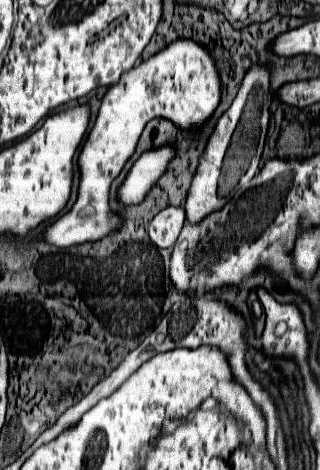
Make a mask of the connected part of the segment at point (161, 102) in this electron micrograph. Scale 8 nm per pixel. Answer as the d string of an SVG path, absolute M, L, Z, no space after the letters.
M173 40L169 48L163 48L159 54L153 54L123 74L121 80L103 96L95 126L79 154L79 198L69 212L65 212L55 224L47 226L45 240L65 248L83 242L97 242L111 232L121 230L125 218L111 210L109 188L121 174L125 162L135 154L145 124L153 118L165 118L175 122L179 130L193 132L193 128L199 130L213 116L219 102L219 70L215 68L215 60L211 60L211 52L203 48L203 44L195 44L195 40Z

